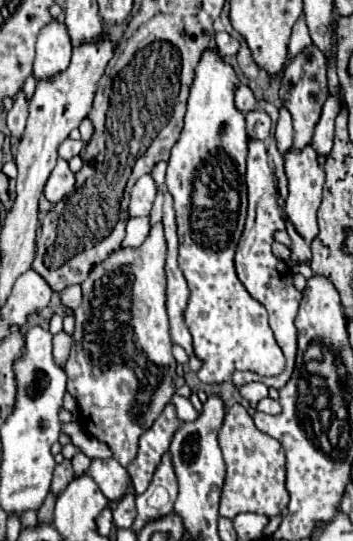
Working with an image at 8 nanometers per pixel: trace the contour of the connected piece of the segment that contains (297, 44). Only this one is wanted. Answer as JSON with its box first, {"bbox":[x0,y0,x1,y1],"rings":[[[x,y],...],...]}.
{"bbox":[289,17,311,57],"rings":[[[303,17],[297,19],[297,23],[293,25],[293,33],[291,33],[291,41],[289,41],[289,53],[291,57],[301,53],[307,45],[311,45],[311,35],[309,35],[309,29],[307,29],[307,23]]]}

